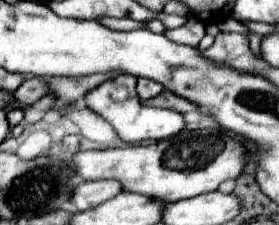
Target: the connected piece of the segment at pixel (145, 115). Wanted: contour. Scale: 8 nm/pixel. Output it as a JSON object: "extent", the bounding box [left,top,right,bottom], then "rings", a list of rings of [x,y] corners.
{"extent":[84,75,186,143],"rings":[[[118,75],[114,79],[108,79],[106,83],[94,87],[94,91],[90,91],[90,95],[84,97],[84,103],[94,113],[102,115],[116,129],[120,139],[124,139],[126,143],[140,143],[140,141],[148,141],[148,139],[152,139],[152,141],[168,139],[172,135],[178,135],[186,127],[184,117],[176,111],[170,111],[170,109],[148,111],[148,109],[144,109],[140,105],[138,93],[136,93],[136,77],[132,77],[132,75]]]}

